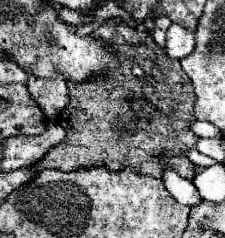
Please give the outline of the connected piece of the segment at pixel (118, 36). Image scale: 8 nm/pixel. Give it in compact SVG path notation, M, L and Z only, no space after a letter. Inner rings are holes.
M114 18L106 20L90 36L108 44L110 52L114 52L114 56L118 58L118 66L110 68L110 72L106 72L104 76L84 80L82 84L66 82L70 100L64 112L60 112L56 120L58 124L62 124L62 128L66 128L66 140L62 140L62 144L56 144L56 148L50 148L50 152L46 152L46 156L36 164L36 170L42 172L46 168L56 168L62 172L70 172L82 166L106 166L110 170L132 166L140 174L160 178L162 168L170 166L176 172L180 172L184 178L192 180L194 164L188 160L186 148L196 146L200 138L190 130L190 124L196 120L192 116L194 90L190 78L180 68L180 60L170 60L164 48L160 48L154 42L150 32L138 32L134 26L128 26L126 22L116 22ZM134 62L146 72L144 80L132 76Z

